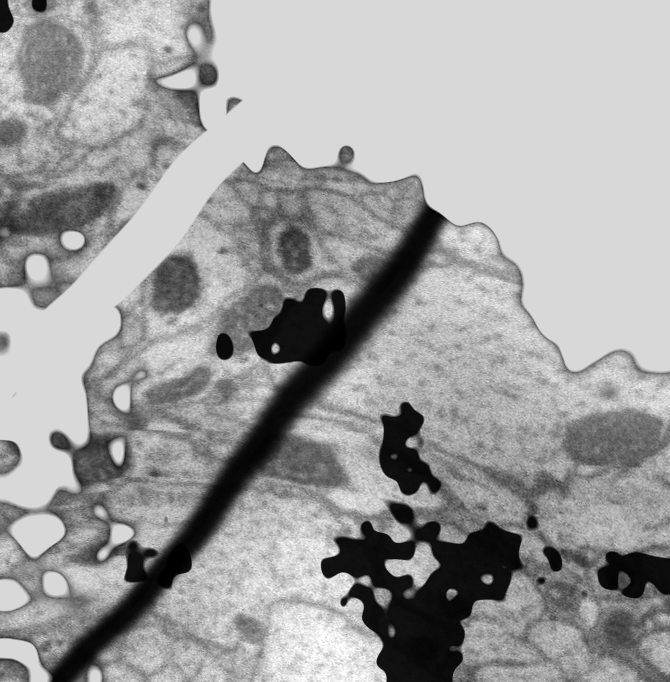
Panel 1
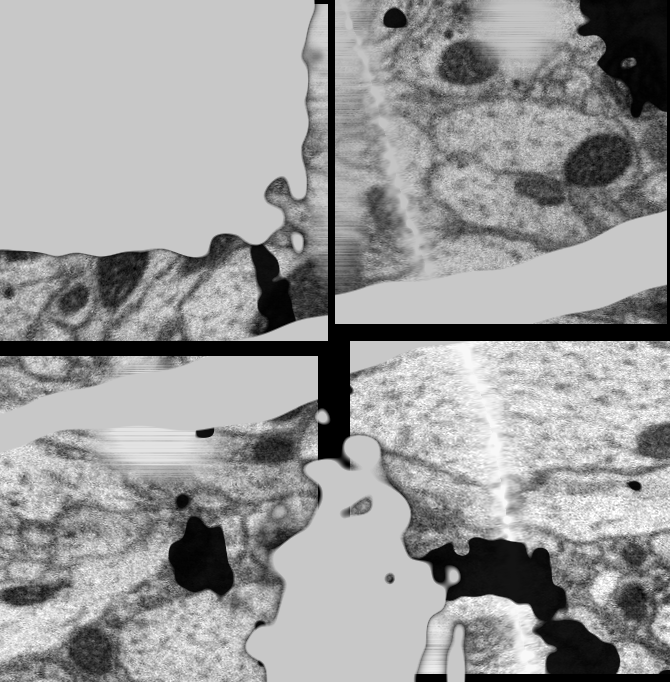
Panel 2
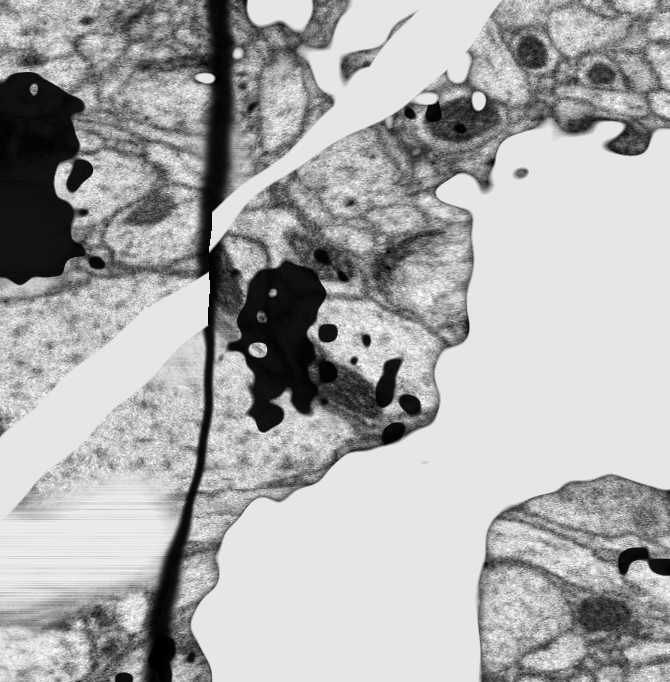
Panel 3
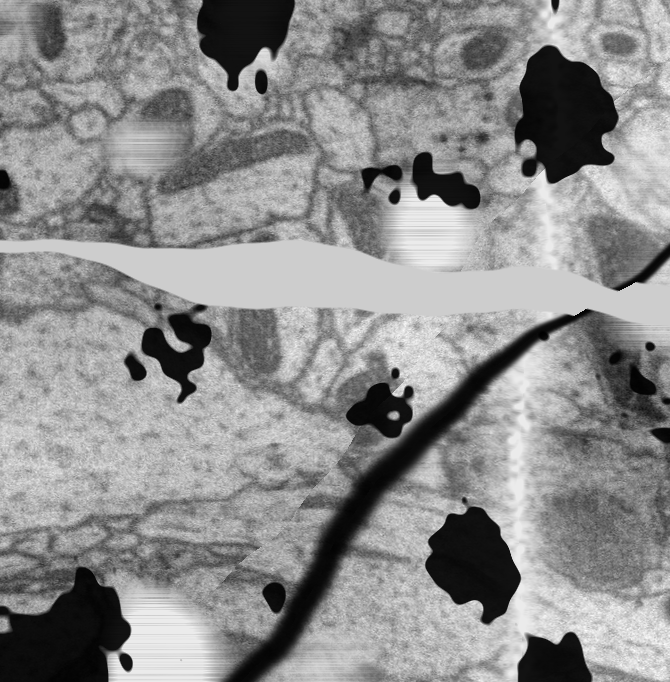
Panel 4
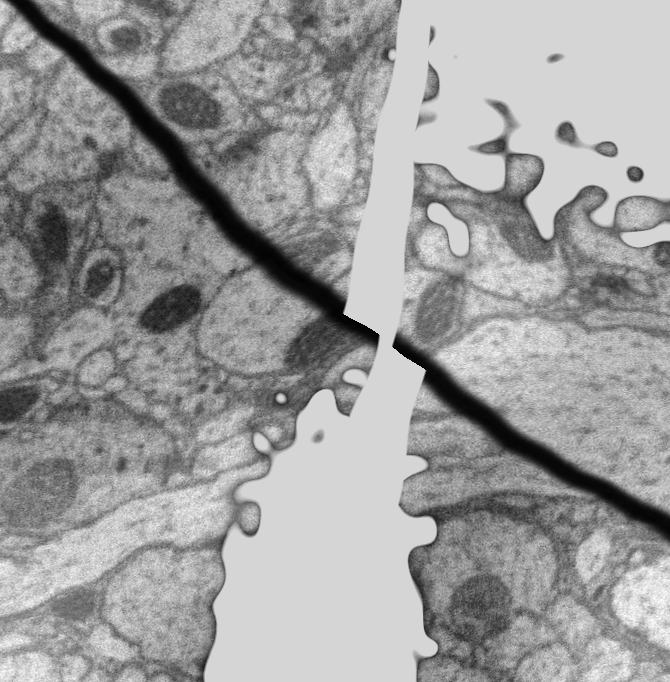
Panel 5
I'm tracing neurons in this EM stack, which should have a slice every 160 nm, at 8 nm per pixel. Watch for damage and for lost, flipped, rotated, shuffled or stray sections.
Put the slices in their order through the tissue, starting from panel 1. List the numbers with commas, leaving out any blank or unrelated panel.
1, 2, 3, 5, 4

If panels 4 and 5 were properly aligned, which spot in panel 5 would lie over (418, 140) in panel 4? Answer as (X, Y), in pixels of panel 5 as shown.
(247, 196)

